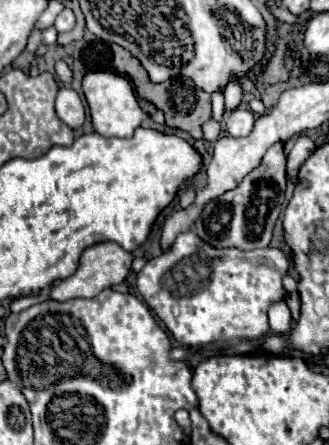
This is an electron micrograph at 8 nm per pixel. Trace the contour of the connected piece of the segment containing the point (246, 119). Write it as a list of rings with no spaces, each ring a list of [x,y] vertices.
[[[238,107],[226,115],[224,123],[226,123],[226,131],[232,133],[232,137],[244,137],[252,131],[254,113],[244,107]]]

